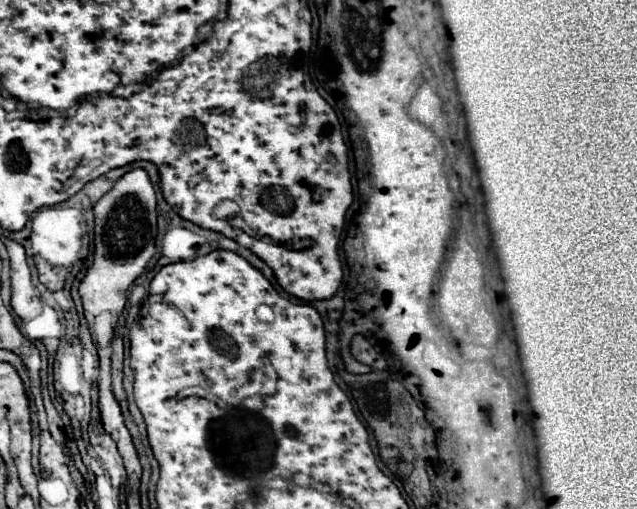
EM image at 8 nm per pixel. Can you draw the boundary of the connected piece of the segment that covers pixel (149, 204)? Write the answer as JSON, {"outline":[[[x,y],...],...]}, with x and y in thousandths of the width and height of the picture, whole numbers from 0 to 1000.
{"outline":[[[215,328],[199,336],[184,352],[174,375],[168,375],[146,407],[149,418],[149,501],[133,548],[124,560],[124,580],[130,587],[133,627],[146,646],[149,623],[171,611],[177,631],[190,619],[199,572],[206,556],[228,532],[234,509],[243,501],[243,462],[246,462],[246,391],[237,352],[228,332]]]}

